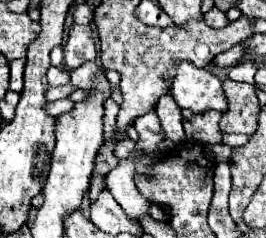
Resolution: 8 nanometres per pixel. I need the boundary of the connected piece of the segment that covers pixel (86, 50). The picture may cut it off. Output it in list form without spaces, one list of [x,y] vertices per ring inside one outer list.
[[[74,24],[64,46],[64,70],[70,72],[88,60],[96,60],[96,44],[90,26]]]

